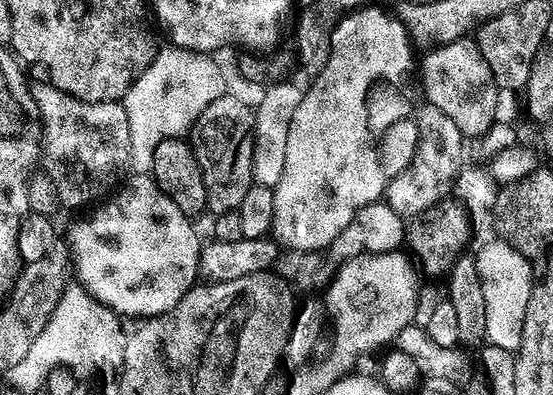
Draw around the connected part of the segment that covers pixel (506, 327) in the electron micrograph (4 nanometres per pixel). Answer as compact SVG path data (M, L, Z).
M507 242L502 245L488 245L480 255L481 285L485 299L486 339L491 346L515 352L523 335L524 317L534 288L531 260Z

